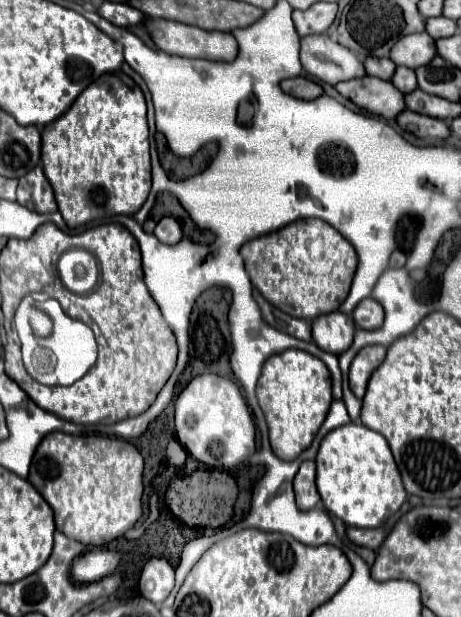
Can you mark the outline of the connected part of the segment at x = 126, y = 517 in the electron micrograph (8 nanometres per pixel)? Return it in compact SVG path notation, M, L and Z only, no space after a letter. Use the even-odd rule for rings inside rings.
M49 433L33 455L27 479L51 505L57 531L83 545L105 545L121 537L141 517L143 457L125 439Z

